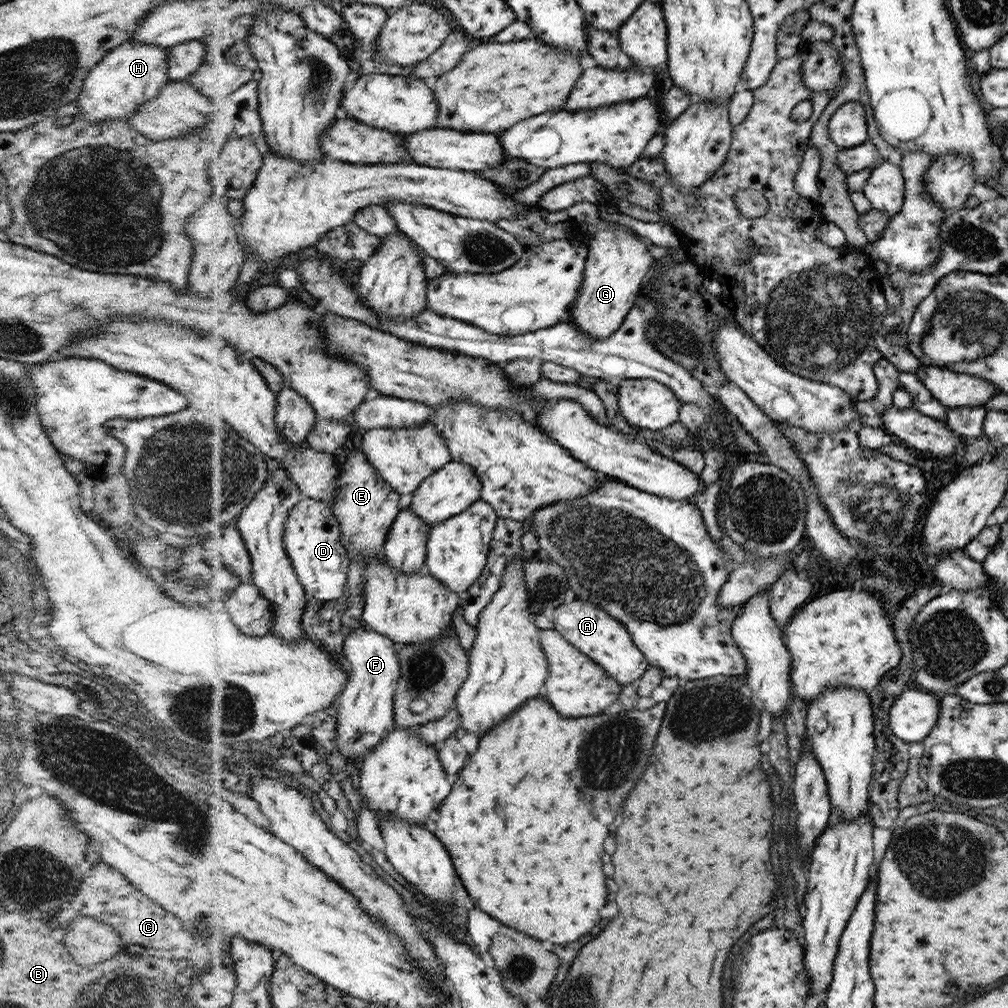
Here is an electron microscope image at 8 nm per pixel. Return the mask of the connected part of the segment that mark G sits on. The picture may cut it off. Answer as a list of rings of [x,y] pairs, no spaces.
[[[615,227],[593,232],[588,248],[586,272],[576,304],[572,303],[570,323],[576,324],[590,338],[604,340],[620,329],[628,312],[638,301],[639,290],[642,288],[652,261],[656,260],[652,250],[646,246],[647,240],[635,233]]]

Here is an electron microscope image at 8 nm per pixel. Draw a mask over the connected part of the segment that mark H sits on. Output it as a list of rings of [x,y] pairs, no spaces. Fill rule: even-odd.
[[[128,40],[112,49],[96,68],[90,70],[84,80],[84,88],[75,100],[79,110],[84,112],[82,118],[90,124],[132,118],[144,102],[156,98],[164,83],[168,84],[171,80],[167,60],[166,48],[156,44]]]

